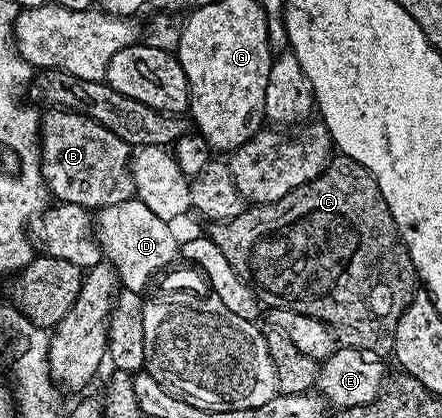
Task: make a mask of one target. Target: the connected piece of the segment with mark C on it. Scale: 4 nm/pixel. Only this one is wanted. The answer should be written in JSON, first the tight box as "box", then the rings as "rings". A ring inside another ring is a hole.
{"box":[207,154,418,357],"rings":[[[337,154],[324,168],[324,172],[318,177],[314,177],[314,181],[286,193],[286,197],[282,197],[273,203],[249,206],[238,217],[223,221],[212,221],[207,224],[207,227],[207,239],[214,241],[214,245],[218,245],[218,249],[222,249],[222,257],[226,257],[226,261],[230,261],[230,265],[236,270],[238,277],[242,277],[242,281],[250,285],[250,289],[265,308],[285,307],[294,313],[318,317],[318,321],[322,321],[336,332],[336,338],[343,346],[353,347],[359,351],[371,353],[376,357],[384,357],[387,351],[389,354],[395,348],[396,326],[402,317],[402,313],[417,294],[418,276],[416,266],[412,264],[410,253],[398,233],[394,217],[382,197],[382,189],[378,189],[378,181],[374,181],[372,174],[362,165],[358,165],[358,161],[349,159],[347,155]]]}

